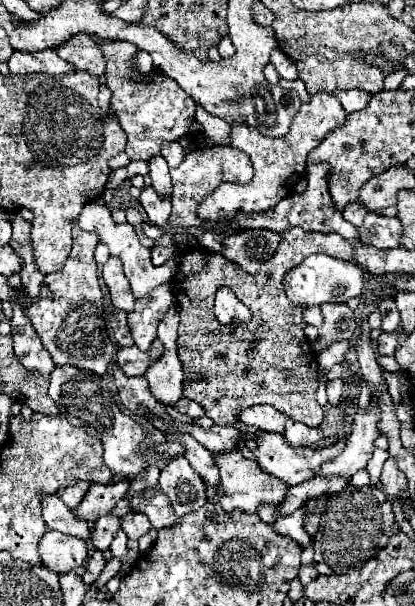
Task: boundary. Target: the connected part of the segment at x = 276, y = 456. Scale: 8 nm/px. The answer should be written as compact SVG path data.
M256 432L256 450L254 450L254 456L256 456L256 462L258 466L266 472L266 474L272 474L276 476L278 480L282 480L284 484L288 486L294 486L294 484L300 484L300 482L306 482L310 478L314 478L322 466L322 462L338 456L344 446L346 446L346 436L342 436L338 442L330 444L330 446L324 446L324 448L318 448L318 446L308 446L308 448L292 448L284 442L282 434L268 434L268 432Z

